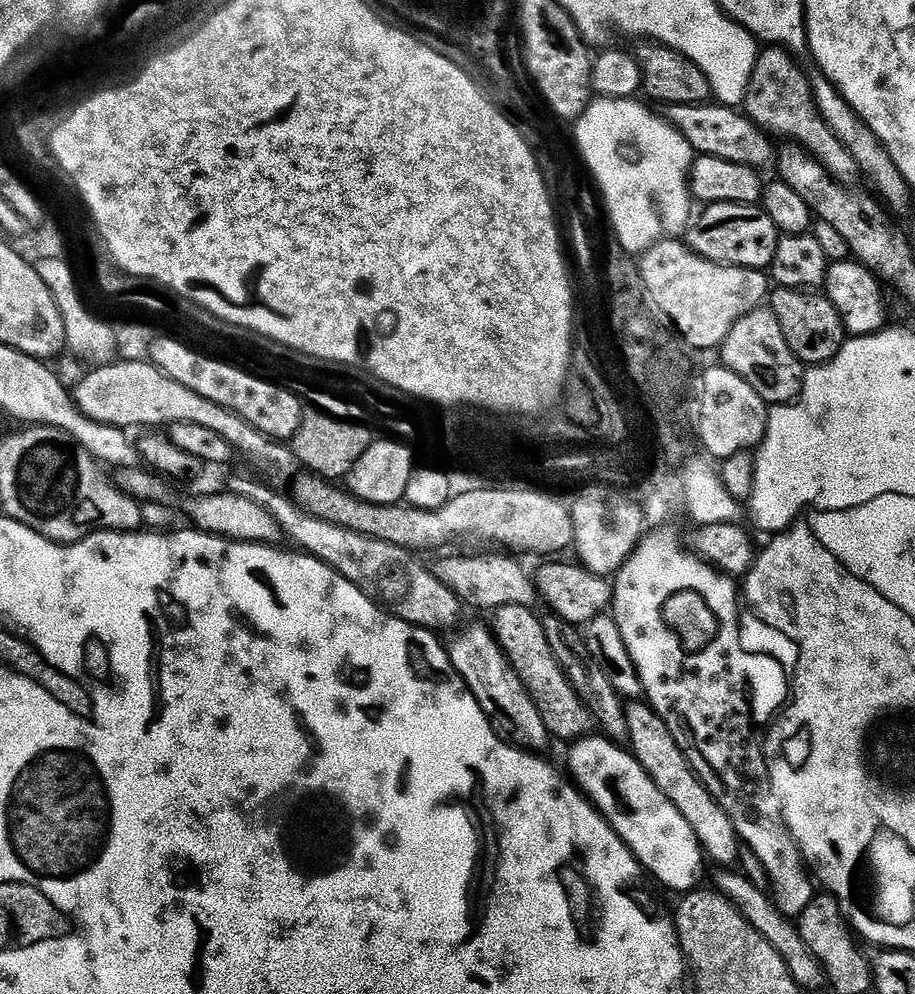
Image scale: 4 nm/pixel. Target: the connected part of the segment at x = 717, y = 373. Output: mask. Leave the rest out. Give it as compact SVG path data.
M717 366L702 372L691 381L690 387L692 424L700 435L701 446L720 462L739 457L747 448L755 449L765 434L764 399L726 367Z

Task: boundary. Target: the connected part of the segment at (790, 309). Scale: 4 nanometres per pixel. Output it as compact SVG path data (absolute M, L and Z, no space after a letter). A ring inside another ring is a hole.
M777 287L771 291L768 304L778 318L786 344L790 346L791 352L800 359L801 363L808 366L828 363L843 345L846 331L841 317L827 297Z

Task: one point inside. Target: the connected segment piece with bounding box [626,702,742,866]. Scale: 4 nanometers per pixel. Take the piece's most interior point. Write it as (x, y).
(653, 746)

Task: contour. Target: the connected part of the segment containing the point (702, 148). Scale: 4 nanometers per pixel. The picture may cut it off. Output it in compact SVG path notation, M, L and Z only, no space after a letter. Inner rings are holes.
M721 104L683 105L680 109L678 130L695 153L722 158L735 164L763 168L776 156L771 139L745 115Z

